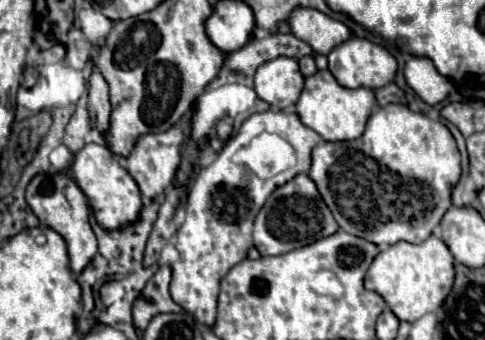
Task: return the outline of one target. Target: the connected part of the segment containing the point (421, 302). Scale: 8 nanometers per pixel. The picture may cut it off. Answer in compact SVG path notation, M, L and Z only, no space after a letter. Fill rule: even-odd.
M429 236L421 244L397 242L379 252L365 276L365 288L383 296L387 306L399 320L415 322L423 314L435 312L453 286L453 254L437 236Z

